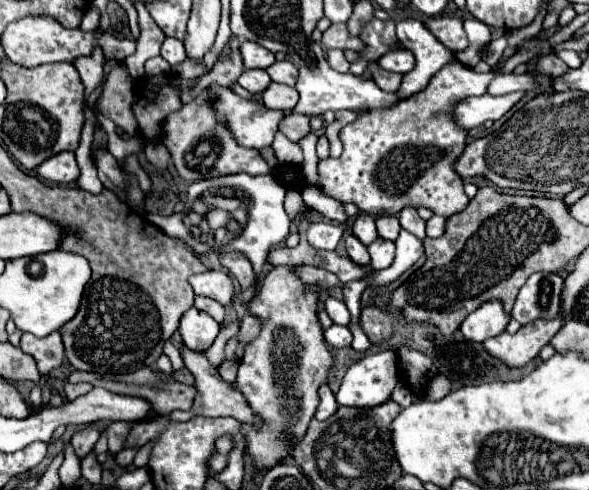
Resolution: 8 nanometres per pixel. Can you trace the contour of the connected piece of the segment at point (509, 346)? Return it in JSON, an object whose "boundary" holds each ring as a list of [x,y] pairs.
{"boundary":[[[559,311],[555,319],[537,319],[535,323],[523,325],[515,335],[505,331],[487,339],[483,345],[493,357],[501,359],[509,367],[525,367],[553,339],[561,325],[563,313]]]}

